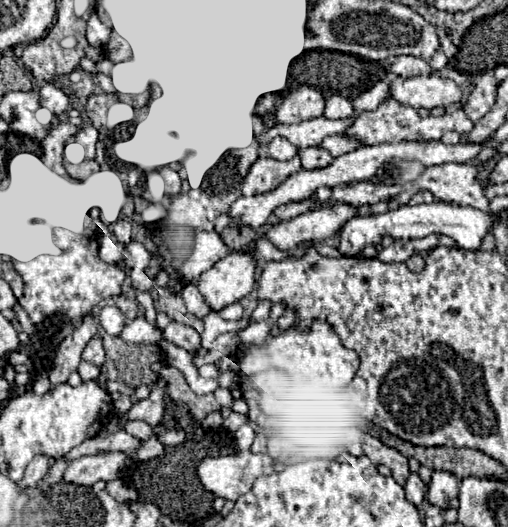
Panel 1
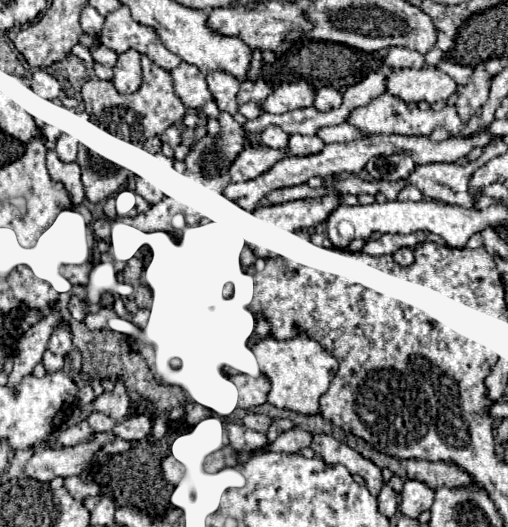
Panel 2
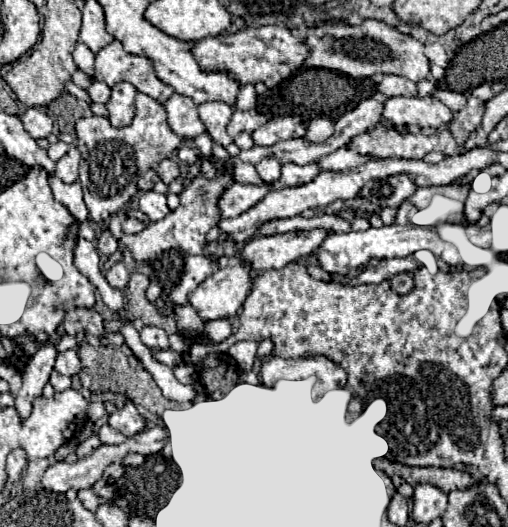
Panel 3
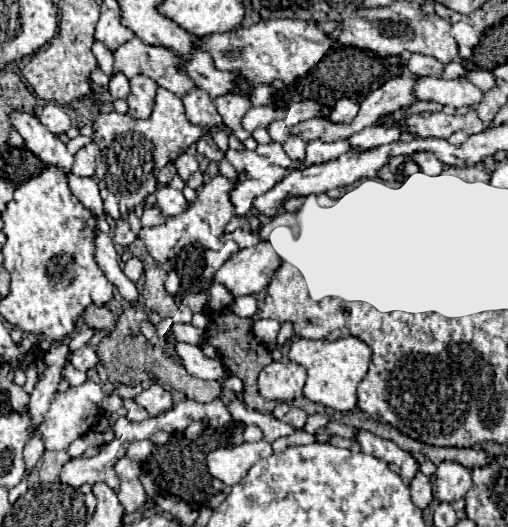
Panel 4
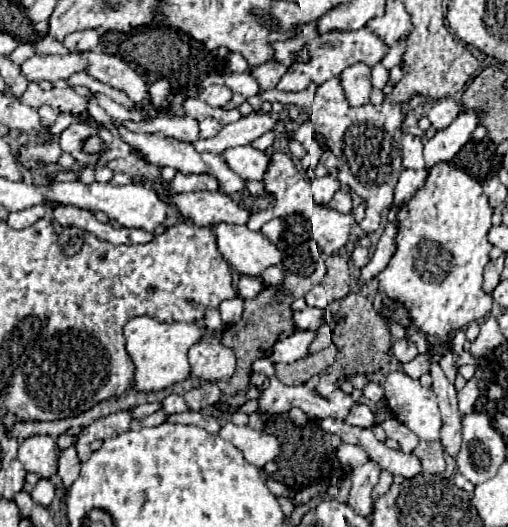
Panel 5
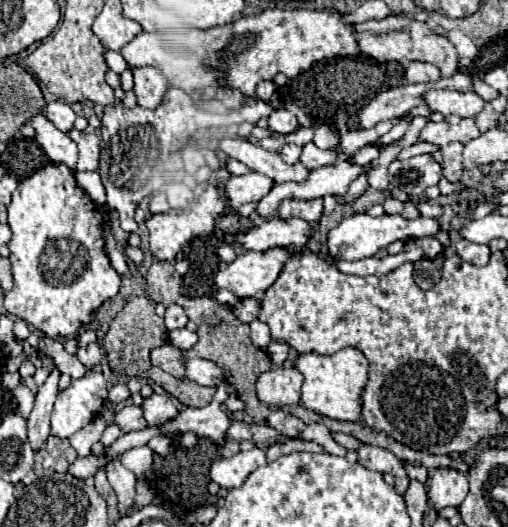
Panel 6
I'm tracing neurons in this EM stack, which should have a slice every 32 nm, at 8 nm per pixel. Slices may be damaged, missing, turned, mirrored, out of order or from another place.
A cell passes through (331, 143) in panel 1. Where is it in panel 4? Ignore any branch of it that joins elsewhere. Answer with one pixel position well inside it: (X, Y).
(370, 138)

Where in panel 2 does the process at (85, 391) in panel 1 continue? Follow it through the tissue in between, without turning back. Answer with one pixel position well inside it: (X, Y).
(38, 408)

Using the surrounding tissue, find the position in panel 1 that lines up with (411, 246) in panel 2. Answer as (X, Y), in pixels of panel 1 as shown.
(424, 251)

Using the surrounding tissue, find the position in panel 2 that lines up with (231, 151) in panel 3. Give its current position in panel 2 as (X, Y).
(239, 119)

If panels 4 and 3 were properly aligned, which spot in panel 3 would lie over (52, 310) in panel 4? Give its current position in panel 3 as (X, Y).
(35, 316)

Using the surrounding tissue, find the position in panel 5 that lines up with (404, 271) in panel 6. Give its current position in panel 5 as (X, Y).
(90, 239)

